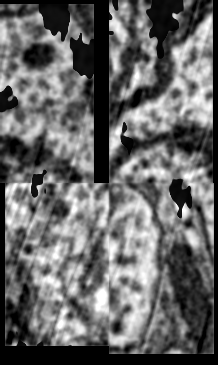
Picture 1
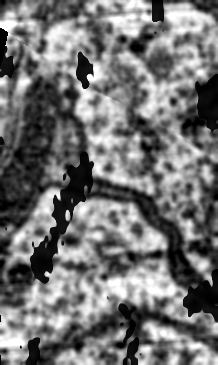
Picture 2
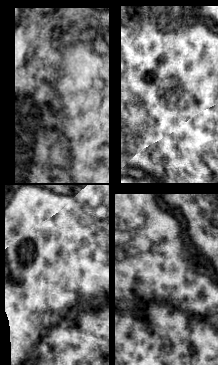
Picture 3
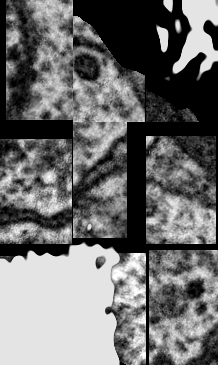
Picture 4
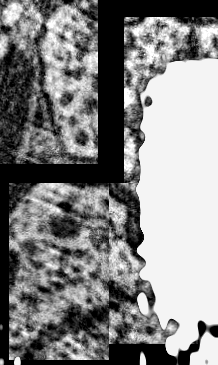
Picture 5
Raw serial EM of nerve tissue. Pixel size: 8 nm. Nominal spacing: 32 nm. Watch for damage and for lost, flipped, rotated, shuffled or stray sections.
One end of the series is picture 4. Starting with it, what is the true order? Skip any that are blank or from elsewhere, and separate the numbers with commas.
4, 3, 2, 5, 1

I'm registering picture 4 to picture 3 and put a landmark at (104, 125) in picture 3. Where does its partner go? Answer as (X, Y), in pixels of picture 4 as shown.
(182, 230)

